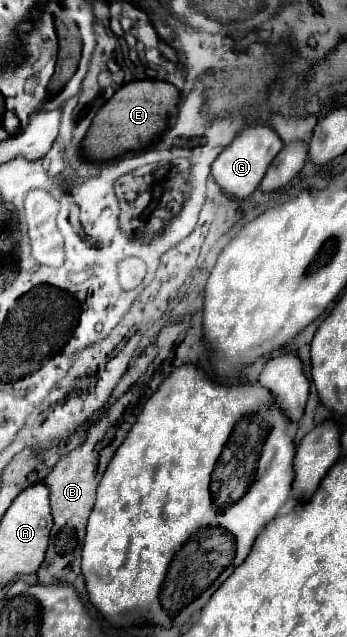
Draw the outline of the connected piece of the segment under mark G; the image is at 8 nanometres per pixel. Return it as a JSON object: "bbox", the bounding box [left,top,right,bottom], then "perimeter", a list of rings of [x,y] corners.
{"bbox":[211,123,283,199],"perimeter":[[[253,123],[245,129],[241,129],[237,133],[237,137],[231,141],[231,145],[227,145],[219,153],[219,157],[213,161],[211,175],[215,177],[217,185],[227,195],[233,195],[237,199],[245,199],[261,183],[263,173],[267,171],[267,165],[273,161],[273,157],[279,153],[281,147],[283,147],[283,141],[279,139],[279,135],[271,127],[267,127],[265,123]]]}

